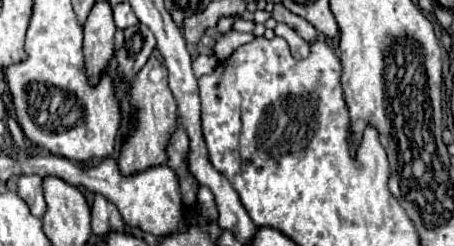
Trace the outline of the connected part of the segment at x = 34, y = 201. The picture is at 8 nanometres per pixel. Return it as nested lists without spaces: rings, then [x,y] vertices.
[[[38,175],[20,177],[16,181],[16,193],[30,207],[32,215],[36,215],[36,217],[44,215],[46,203],[44,203],[44,197],[42,197],[42,177],[38,177]]]

